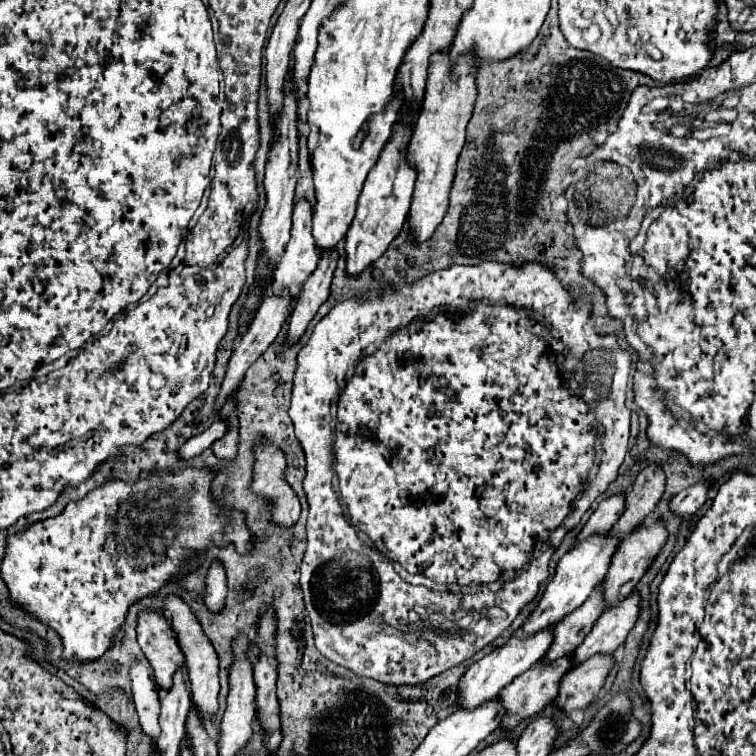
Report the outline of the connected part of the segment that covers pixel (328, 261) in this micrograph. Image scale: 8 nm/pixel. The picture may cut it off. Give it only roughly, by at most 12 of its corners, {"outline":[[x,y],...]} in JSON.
{"outline":[[323,253],[289,317],[297,343],[329,297],[337,253]]}

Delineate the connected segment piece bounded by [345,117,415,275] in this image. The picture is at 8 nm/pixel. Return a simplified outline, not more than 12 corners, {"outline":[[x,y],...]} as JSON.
{"outline":[[401,121],[365,181],[345,237],[359,275],[399,235],[415,171]]}

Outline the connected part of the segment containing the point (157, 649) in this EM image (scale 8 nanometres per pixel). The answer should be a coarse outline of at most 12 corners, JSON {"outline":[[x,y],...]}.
{"outline":[[141,611],[137,641],[157,685],[185,665],[169,621]]}

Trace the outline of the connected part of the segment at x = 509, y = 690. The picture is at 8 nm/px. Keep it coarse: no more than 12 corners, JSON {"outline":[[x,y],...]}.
{"outline":[[571,655],[537,663],[499,693],[507,733],[555,699]]}

